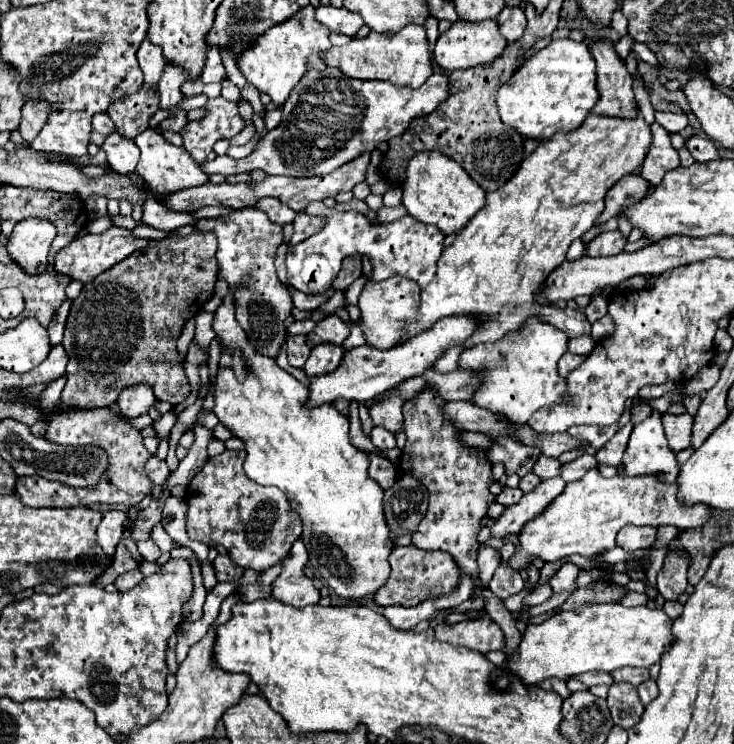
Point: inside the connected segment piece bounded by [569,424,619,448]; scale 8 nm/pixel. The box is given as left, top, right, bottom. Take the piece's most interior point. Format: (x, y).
(598, 437)

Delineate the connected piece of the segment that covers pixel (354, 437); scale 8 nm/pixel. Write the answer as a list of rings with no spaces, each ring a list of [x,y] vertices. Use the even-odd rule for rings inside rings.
[[[349,402],[349,416],[351,416],[351,432],[349,432],[349,436],[351,436],[351,442],[357,446],[357,448],[361,448],[361,450],[367,450],[367,452],[373,452],[375,450],[375,446],[371,444],[371,440],[363,434],[363,430],[361,430],[361,422],[359,422],[359,402]]]

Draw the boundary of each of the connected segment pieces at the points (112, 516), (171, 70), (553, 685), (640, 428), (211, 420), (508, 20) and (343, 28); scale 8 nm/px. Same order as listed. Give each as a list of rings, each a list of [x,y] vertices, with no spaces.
[[[111,510],[103,516],[99,528],[97,528],[97,542],[101,544],[101,548],[105,550],[105,554],[109,558],[115,556],[115,546],[123,534],[123,522],[125,522],[127,514],[119,512],[119,510]]]
[[[167,64],[165,72],[161,76],[161,82],[157,84],[159,92],[161,92],[161,110],[173,110],[183,100],[179,86],[185,80],[187,80],[187,74],[179,66]]]
[[[545,680],[545,682],[541,682],[539,686],[545,688],[545,690],[555,690],[561,698],[569,698],[569,696],[571,696],[565,680]]]
[[[653,412],[647,420],[635,424],[623,456],[623,470],[627,476],[665,474],[657,478],[669,484],[677,480],[679,464],[675,452],[667,444],[659,412]]]
[[[201,410],[201,412],[199,412],[199,416],[197,416],[197,420],[195,420],[195,424],[191,424],[189,428],[193,430],[193,428],[199,424],[199,426],[203,426],[203,428],[209,428],[209,430],[211,430],[217,422],[219,422],[219,420],[217,420],[217,416],[213,416],[213,412],[209,412],[209,410]]]
[[[513,6],[513,8],[503,8],[501,14],[497,16],[497,24],[499,24],[499,30],[501,34],[509,40],[509,42],[515,42],[523,36],[523,30],[525,30],[525,14],[523,14],[523,8],[521,6]]]
[[[319,6],[315,10],[315,16],[321,24],[325,24],[329,30],[355,36],[357,30],[363,26],[361,16],[349,12],[347,8],[333,8],[333,6]]]

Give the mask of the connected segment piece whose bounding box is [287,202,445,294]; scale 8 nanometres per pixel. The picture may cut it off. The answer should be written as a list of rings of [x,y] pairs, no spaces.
[[[323,202],[309,204],[305,212],[311,216],[324,216],[325,226],[307,240],[291,246],[287,252],[287,278],[289,284],[299,292],[327,292],[341,270],[343,258],[353,254],[367,256],[371,260],[373,280],[377,282],[401,274],[425,288],[425,284],[429,284],[437,272],[437,258],[445,246],[445,236],[437,226],[425,226],[411,216],[389,224],[371,224],[361,212],[339,212],[335,208],[327,208]]]

